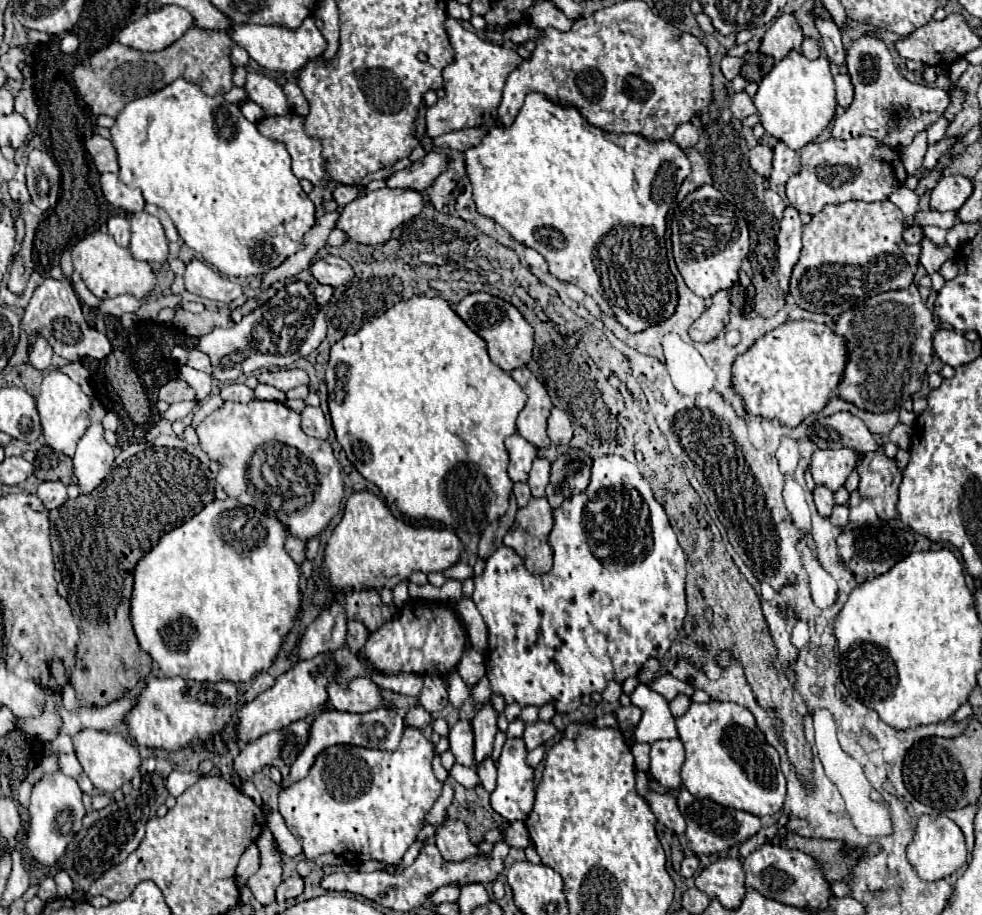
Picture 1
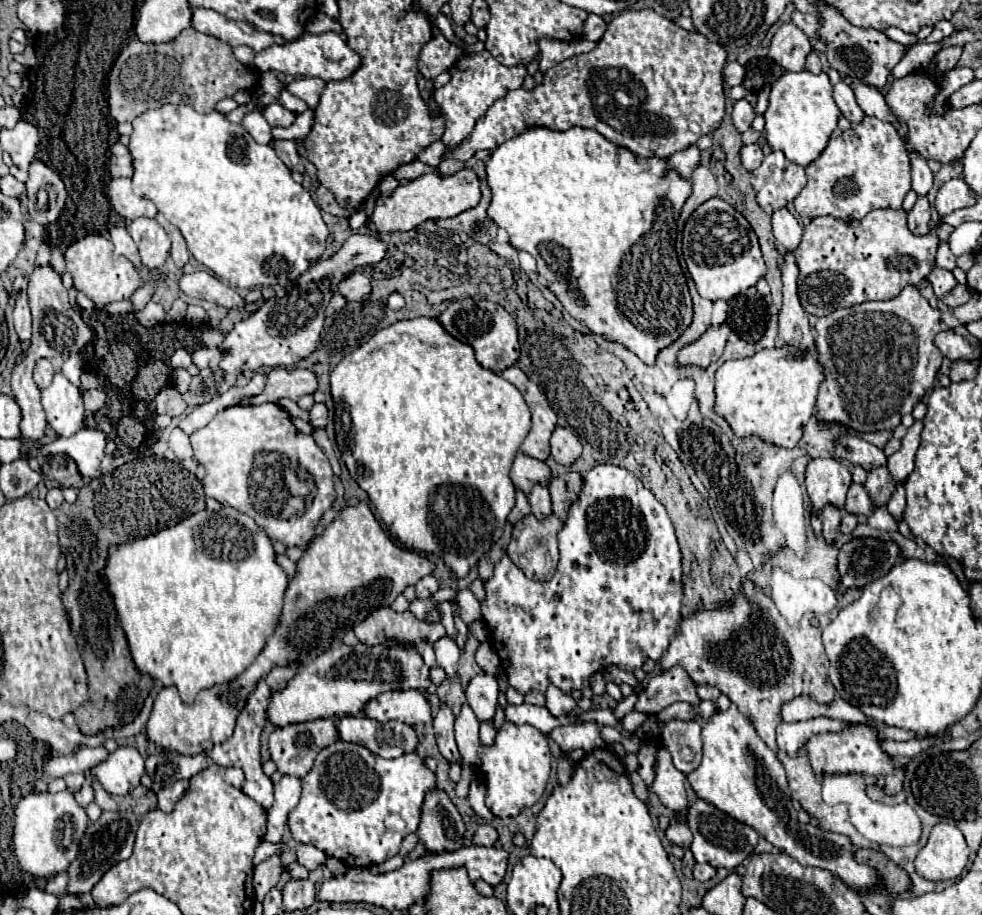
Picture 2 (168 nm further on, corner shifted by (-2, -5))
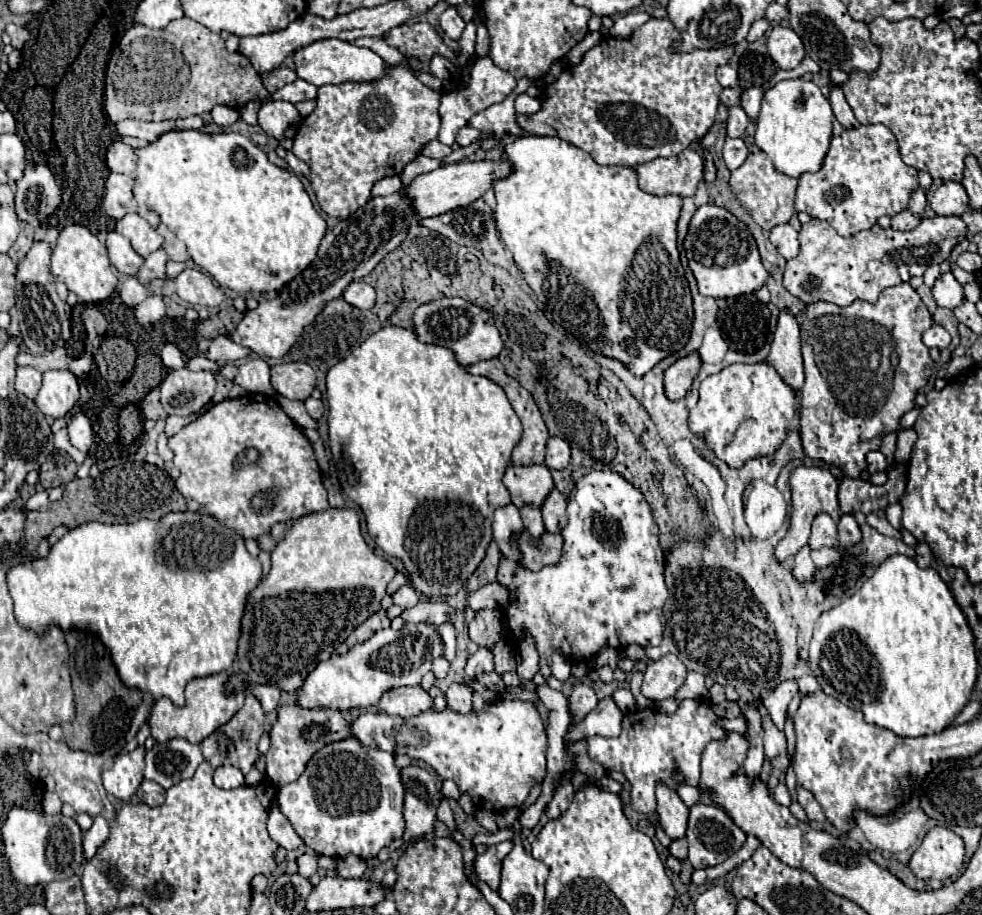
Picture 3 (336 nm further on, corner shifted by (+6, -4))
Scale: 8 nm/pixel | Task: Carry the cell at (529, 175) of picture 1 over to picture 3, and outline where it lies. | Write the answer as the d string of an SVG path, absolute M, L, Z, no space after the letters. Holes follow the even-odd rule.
M523 136L523 138L515 138L513 144L505 146L505 158L513 164L513 172L507 178L501 178L493 184L495 196L497 196L497 210L495 210L495 222L499 218L499 232L501 232L501 240L505 242L505 246L513 252L515 256L515 264L521 268L525 282L531 286L531 290L535 292L537 300L543 302L543 306L549 308L549 300L551 300L551 316L553 322L563 326L573 338L577 338L583 346L587 344L589 350L593 350L595 354L607 356L607 358L615 358L619 360L625 368L629 368L631 374L635 376L643 376L647 374L655 364L659 364L663 358L675 354L677 350L681 350L691 334L691 324L693 324L693 300L691 300L691 290L689 290L689 282L685 278L685 270L681 266L679 260L679 250L677 250L677 220L679 220L679 212L681 212L681 198L675 194L669 196L653 196L647 194L639 188L637 184L637 174L633 172L633 168L625 168L625 166L599 166L587 152L583 152L581 148L561 140L561 138L549 138L549 136ZM571 276L575 278L575 284L583 284L585 286L585 296L587 298L571 298Z

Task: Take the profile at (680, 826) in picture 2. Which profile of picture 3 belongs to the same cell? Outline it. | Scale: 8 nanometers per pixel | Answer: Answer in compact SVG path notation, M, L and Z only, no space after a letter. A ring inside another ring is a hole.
M673 840L671 846L669 846L669 852L671 856L675 856L679 862L683 862L687 858L687 840Z

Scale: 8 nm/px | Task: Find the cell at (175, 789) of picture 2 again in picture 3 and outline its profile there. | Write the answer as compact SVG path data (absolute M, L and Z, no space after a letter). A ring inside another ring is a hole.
M145 780L139 790L137 796L141 802L145 802L147 806L161 806L165 802L165 788L161 788L157 782L149 782Z

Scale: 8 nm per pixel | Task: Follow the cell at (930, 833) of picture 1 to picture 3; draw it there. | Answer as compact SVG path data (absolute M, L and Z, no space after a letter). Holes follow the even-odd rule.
M935 826L911 856L909 868L921 880L949 880L957 876L965 860L963 840L949 828Z

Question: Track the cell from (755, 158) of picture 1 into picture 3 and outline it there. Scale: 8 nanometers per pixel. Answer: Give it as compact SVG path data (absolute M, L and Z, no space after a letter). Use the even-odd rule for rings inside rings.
M727 136L725 146L723 146L723 160L725 160L727 168L729 170L739 168L747 156L749 156L749 150L747 150L745 142L741 138L729 138Z

